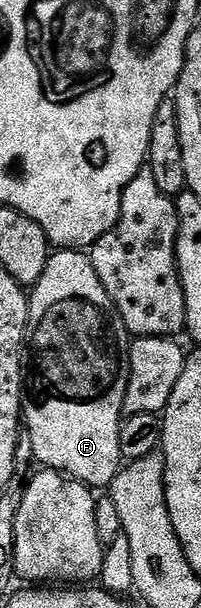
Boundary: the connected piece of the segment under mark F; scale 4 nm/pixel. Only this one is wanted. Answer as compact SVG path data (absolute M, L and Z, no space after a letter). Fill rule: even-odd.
M54 250L47 261L47 269L43 269L43 277L33 284L28 292L29 297L29 330L27 332L27 362L23 367L23 398L21 410L23 412L23 427L33 446L34 460L42 468L61 472L64 476L77 480L90 489L108 488L115 476L121 472L123 460L119 449L119 433L123 416L125 415L125 394L129 380L129 345L131 336L123 325L123 317L111 301L107 289L103 289L103 281L99 281L99 273L95 273L92 258L85 251Z

